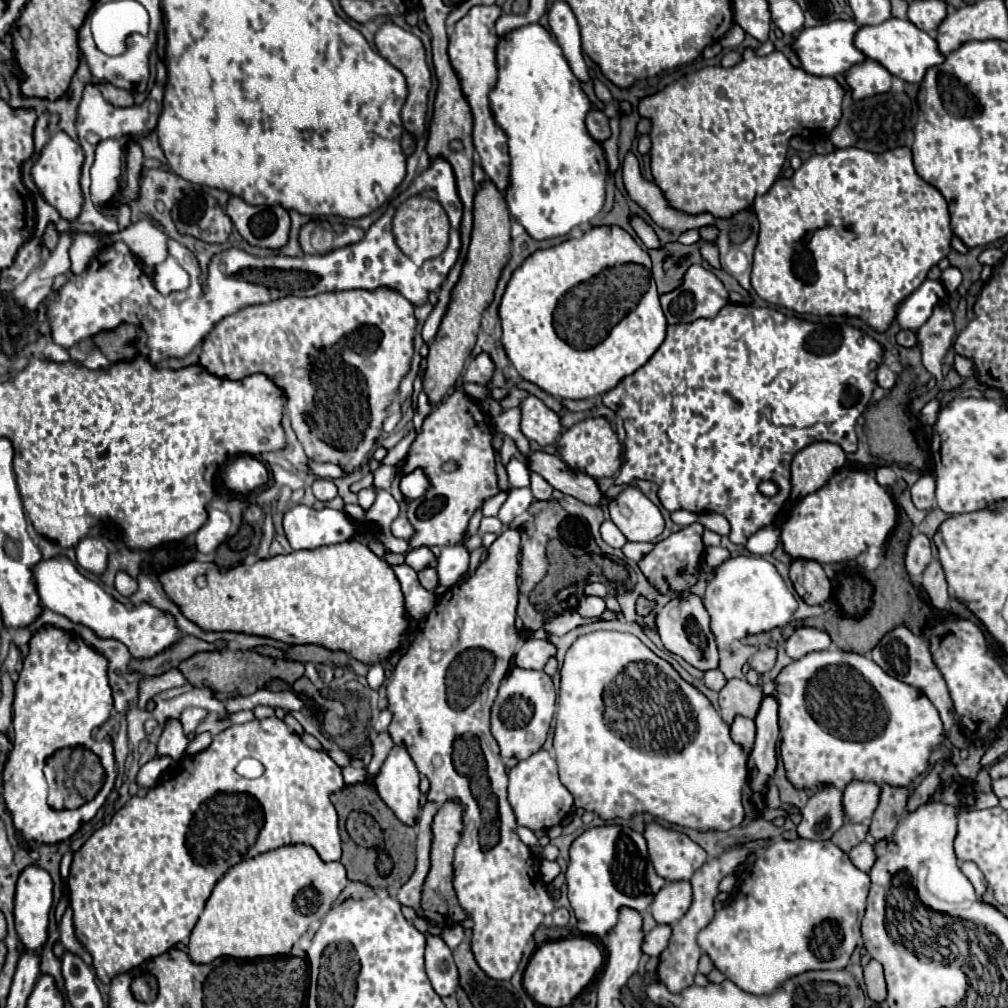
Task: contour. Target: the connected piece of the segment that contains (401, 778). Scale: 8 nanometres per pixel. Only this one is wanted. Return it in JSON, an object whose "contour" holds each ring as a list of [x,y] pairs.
{"contour":[[[396,745],[386,757],[380,775],[376,777],[376,791],[394,815],[408,827],[414,827],[420,817],[420,773],[408,751]]]}

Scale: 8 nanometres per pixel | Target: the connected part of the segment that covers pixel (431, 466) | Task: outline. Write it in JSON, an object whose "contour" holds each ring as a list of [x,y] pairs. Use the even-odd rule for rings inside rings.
{"contour":[[[462,389],[452,391],[448,399],[444,399],[426,415],[422,431],[412,443],[412,449],[402,463],[402,471],[408,473],[416,467],[422,467],[430,477],[428,493],[416,501],[408,501],[406,517],[416,529],[414,537],[410,539],[412,547],[444,547],[460,543],[474,511],[480,509],[486,499],[500,493],[494,469],[492,437],[494,435],[488,415],[484,415],[480,405]],[[446,461],[454,461],[456,471],[442,471],[442,465]]]}

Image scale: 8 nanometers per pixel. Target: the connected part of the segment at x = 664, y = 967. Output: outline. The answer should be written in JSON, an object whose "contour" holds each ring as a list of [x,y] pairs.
{"contour":[[[752,841],[748,845],[742,845],[742,847],[736,847],[736,849],[730,849],[728,853],[722,853],[720,857],[716,859],[710,859],[706,861],[690,879],[692,883],[692,891],[694,891],[694,899],[692,899],[692,905],[688,909],[688,913],[674,925],[672,929],[672,937],[670,937],[670,943],[668,947],[662,951],[660,955],[660,963],[658,963],[658,981],[662,985],[666,985],[666,989],[670,993],[680,993],[684,991],[686,987],[694,985],[694,975],[698,973],[698,959],[700,959],[700,947],[696,943],[696,935],[700,929],[704,929],[712,917],[714,917],[714,899],[718,895],[718,883],[722,881],[722,877],[726,875],[736,875],[736,873],[742,873],[744,865],[746,865],[746,855],[756,851],[758,847],[766,845],[766,841]]]}

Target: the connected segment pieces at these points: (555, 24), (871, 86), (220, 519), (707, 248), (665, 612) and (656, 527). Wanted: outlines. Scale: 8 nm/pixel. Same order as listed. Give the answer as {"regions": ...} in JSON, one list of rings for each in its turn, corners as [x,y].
{"regions":[[[[556,1],[552,5],[552,9],[548,11],[548,23],[550,29],[556,37],[556,41],[560,43],[564,57],[568,59],[574,75],[578,77],[580,83],[588,83],[590,75],[582,57],[582,47],[580,47],[580,29],[576,23],[576,17],[572,13],[572,9],[568,7],[566,1]]],[[[866,59],[860,65],[854,65],[846,73],[848,87],[852,89],[854,99],[872,97],[878,93],[886,93],[892,85],[892,75],[872,59]]],[[[208,507],[208,523],[204,523],[196,531],[196,547],[200,553],[212,553],[230,531],[230,515],[224,511],[218,511],[214,507]]],[[[702,243],[702,245],[700,245],[700,253],[702,253],[702,257],[704,257],[712,267],[720,267],[720,263],[718,263],[718,249],[716,249],[714,243]]],[[[690,595],[686,599],[672,599],[658,615],[656,619],[656,627],[658,627],[658,635],[664,643],[664,647],[682,657],[688,665],[700,669],[700,671],[710,671],[718,667],[718,645],[716,639],[710,631],[710,615],[706,613],[700,597]]],[[[636,487],[624,489],[610,501],[608,509],[628,541],[654,541],[664,531],[660,509]]]]}

